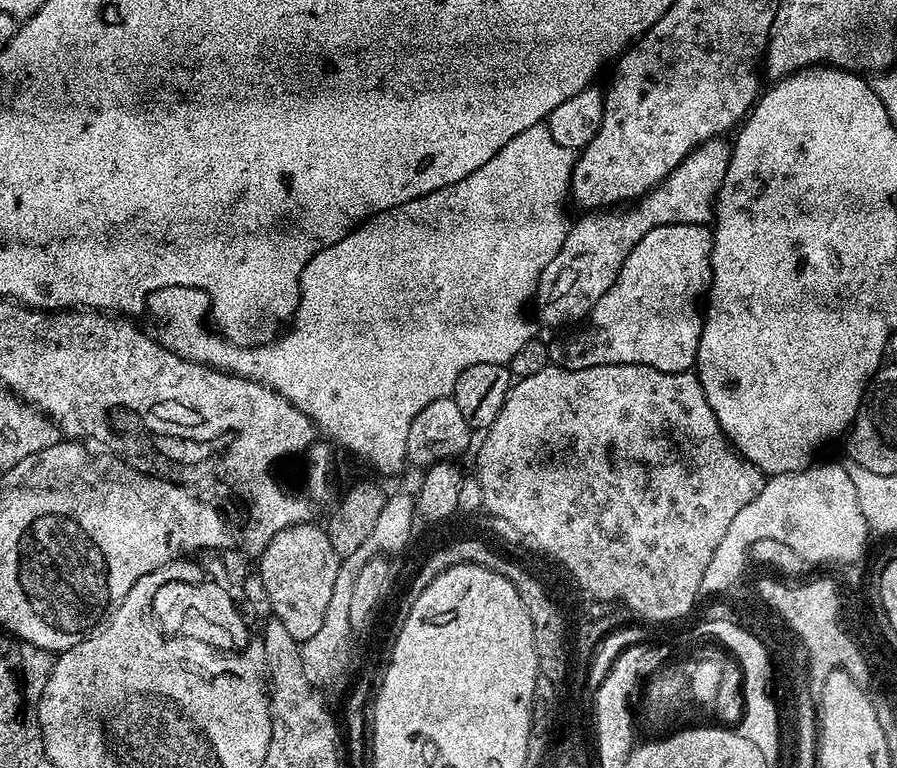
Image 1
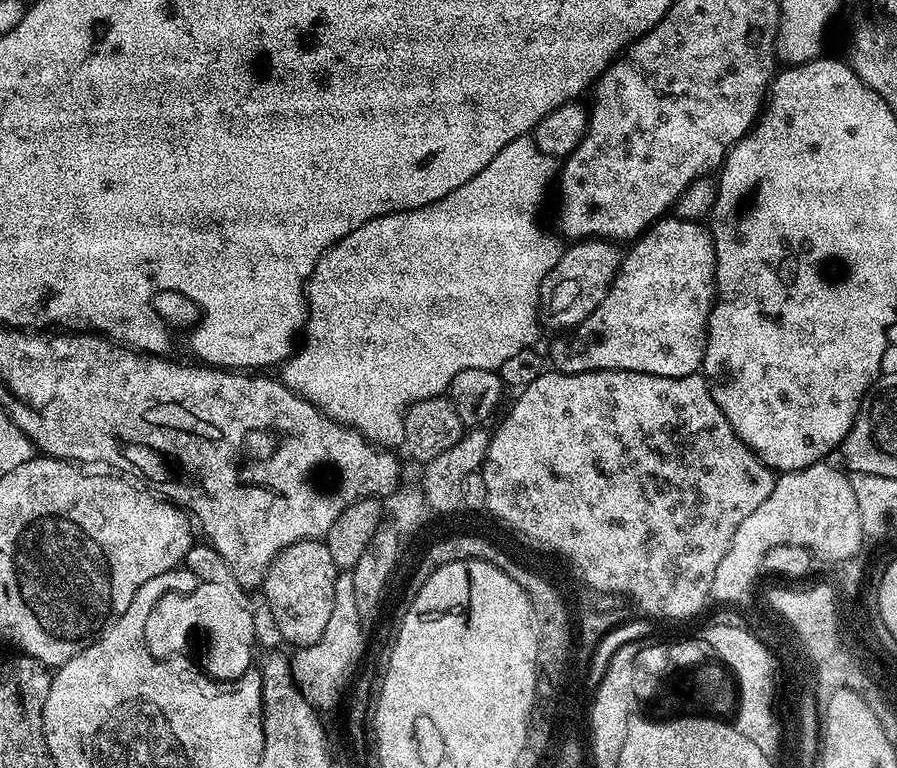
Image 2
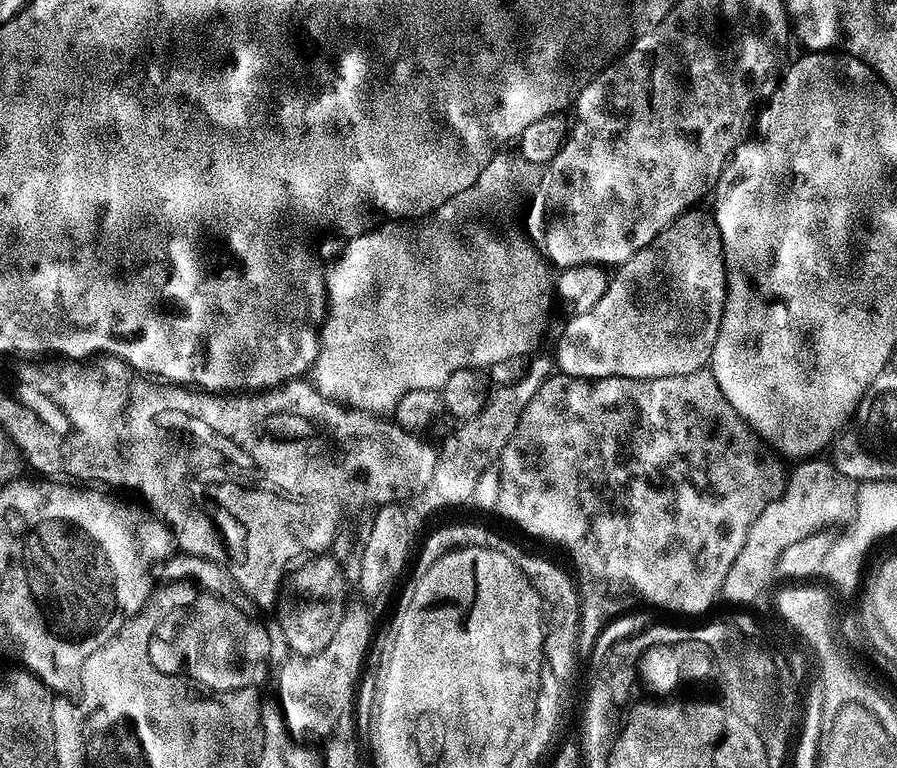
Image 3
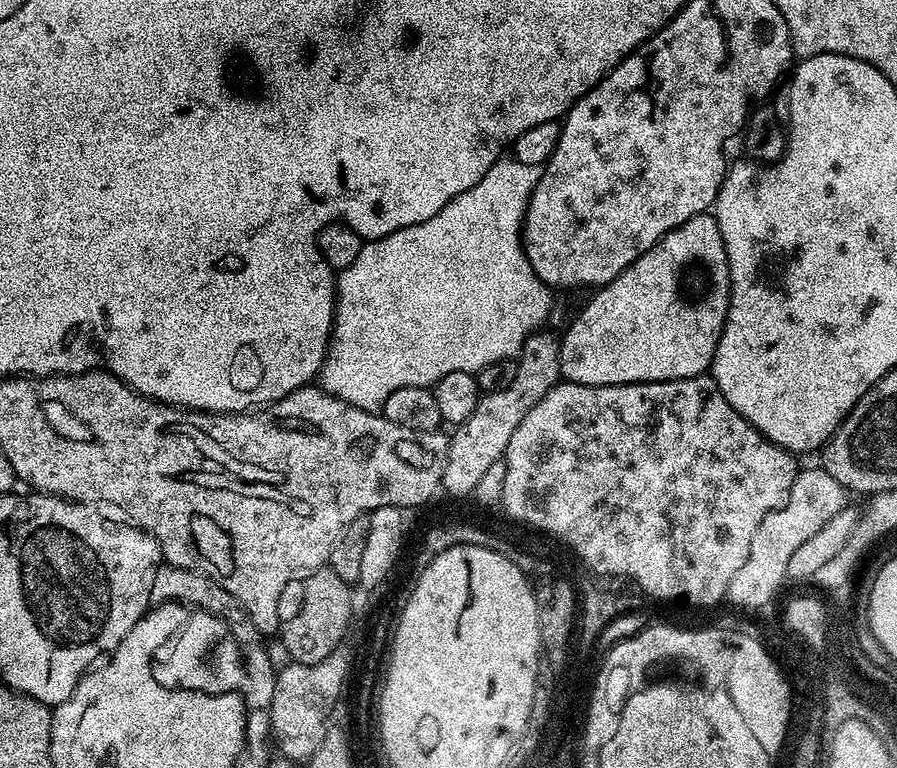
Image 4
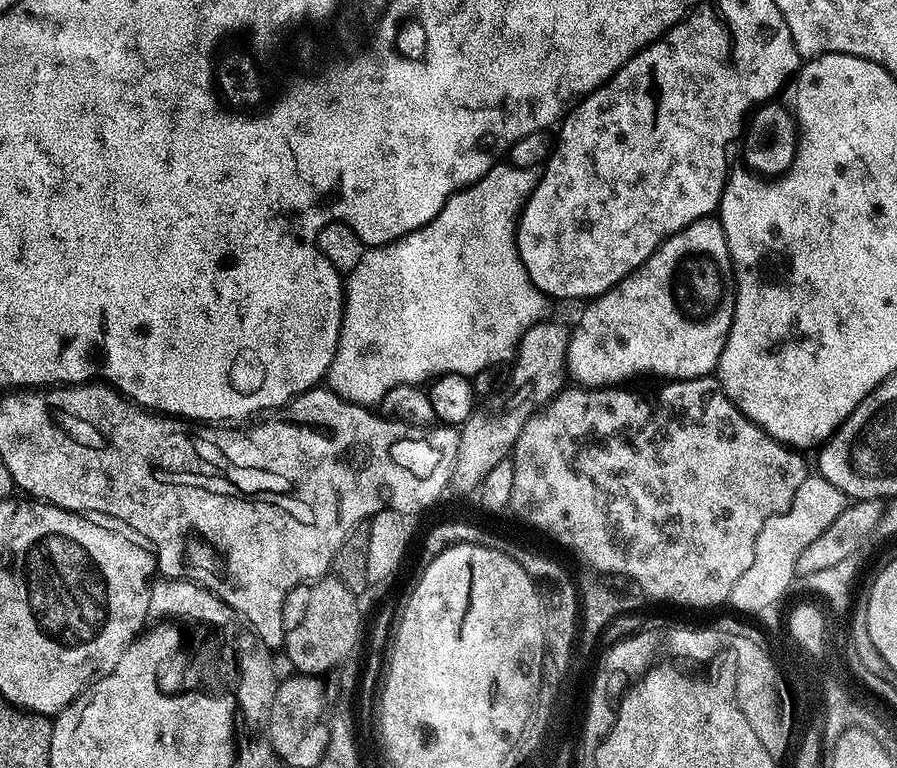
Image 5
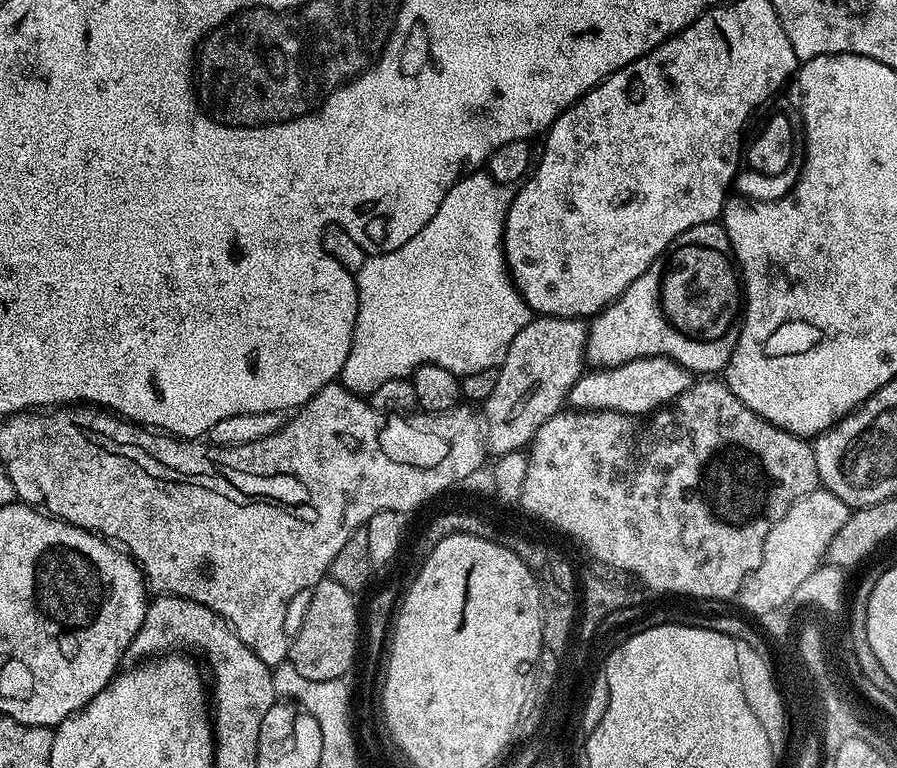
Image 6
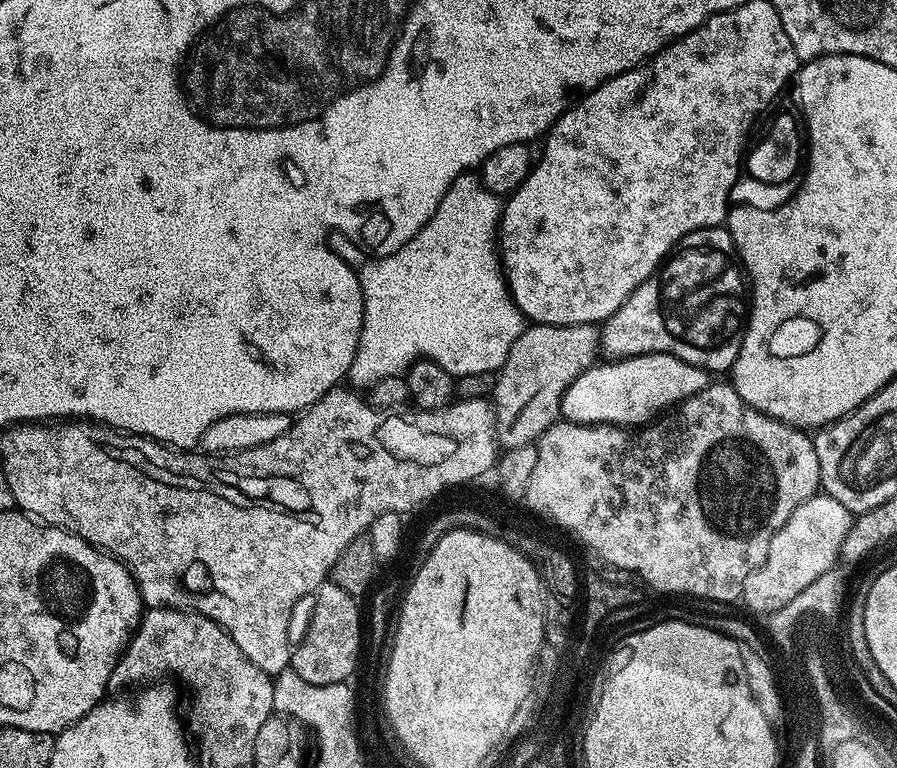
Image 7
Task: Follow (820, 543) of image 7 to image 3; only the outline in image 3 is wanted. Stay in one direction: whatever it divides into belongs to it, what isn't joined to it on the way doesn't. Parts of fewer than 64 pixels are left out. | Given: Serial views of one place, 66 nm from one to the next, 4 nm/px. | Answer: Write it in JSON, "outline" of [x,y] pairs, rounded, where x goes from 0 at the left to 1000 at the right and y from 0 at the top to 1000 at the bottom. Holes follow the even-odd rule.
{"outline":[[[902,596],[895,602],[889,603],[887,609],[877,616],[874,626],[874,642],[866,651],[858,654],[845,669],[845,674],[836,685],[832,695],[832,703],[823,724],[818,727],[818,734],[814,737],[814,745],[809,747],[809,755],[805,767],[806,780],[817,781],[821,789],[834,789],[847,770],[856,760],[856,745],[865,745],[865,729],[872,721],[873,714],[881,711],[882,707],[890,706],[892,702],[899,702],[903,697],[918,694],[920,690],[926,690],[931,682],[944,684],[954,669],[954,638],[951,626],[945,625],[932,611],[931,603],[919,600],[919,596]]]}

